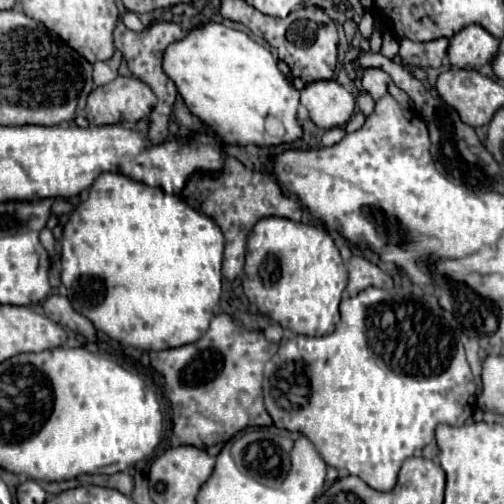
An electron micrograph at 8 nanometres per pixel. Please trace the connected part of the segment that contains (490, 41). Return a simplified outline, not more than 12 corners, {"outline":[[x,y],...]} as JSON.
{"outline":[[480,25],[456,33],[450,63],[480,69],[496,57],[500,41]]}

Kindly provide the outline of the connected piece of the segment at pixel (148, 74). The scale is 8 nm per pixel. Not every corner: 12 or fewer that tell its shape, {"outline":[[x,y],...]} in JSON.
{"outline":[[118,19],[114,47],[158,97],[148,119],[168,119],[174,81],[162,71],[182,25],[160,21],[136,33]]}

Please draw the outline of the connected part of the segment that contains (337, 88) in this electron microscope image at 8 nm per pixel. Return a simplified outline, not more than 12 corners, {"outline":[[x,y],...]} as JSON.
{"outline":[[316,81],[300,103],[322,127],[344,127],[354,97],[336,81]]}

